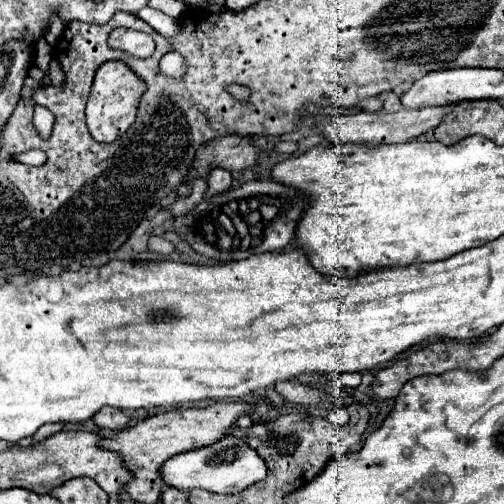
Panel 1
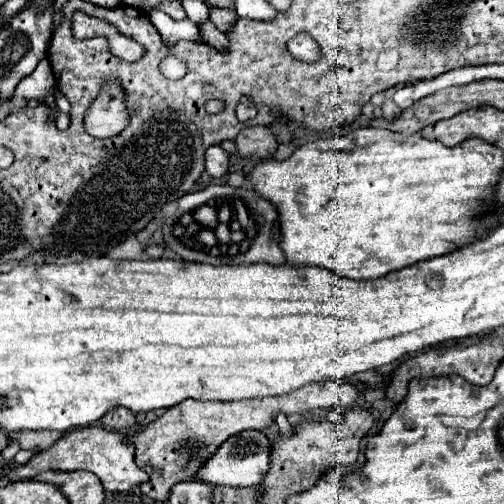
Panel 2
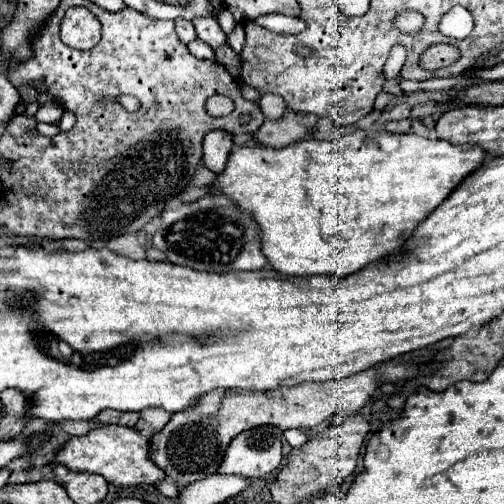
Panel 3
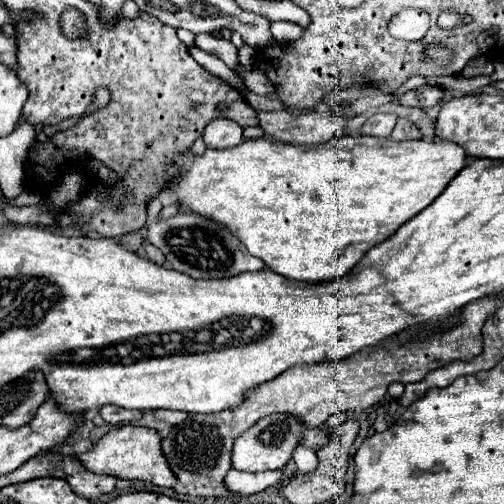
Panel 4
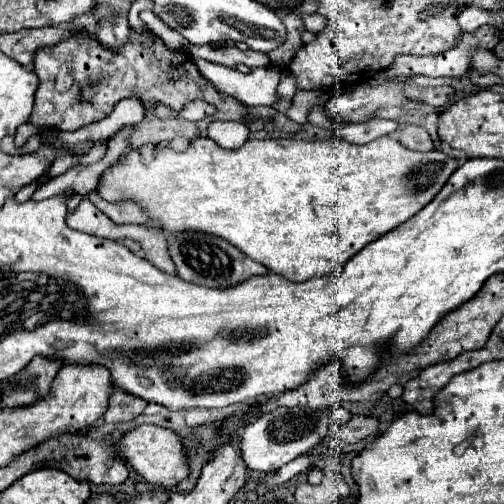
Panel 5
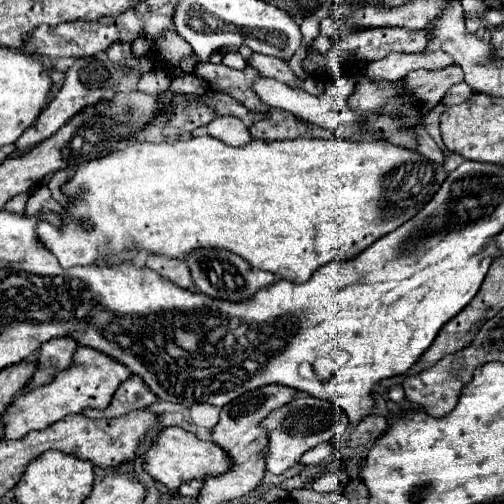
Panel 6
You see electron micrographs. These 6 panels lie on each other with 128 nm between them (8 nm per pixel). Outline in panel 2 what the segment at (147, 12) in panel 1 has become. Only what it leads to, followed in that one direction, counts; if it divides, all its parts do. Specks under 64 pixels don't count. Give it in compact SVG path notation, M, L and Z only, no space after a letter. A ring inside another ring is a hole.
M160 10L150 12L148 16L154 22L154 28L160 32L160 36L162 36L162 40L166 44L174 44L180 38L184 38L184 40L200 40L200 30L188 18L174 20L174 18L170 18L168 14L164 14Z

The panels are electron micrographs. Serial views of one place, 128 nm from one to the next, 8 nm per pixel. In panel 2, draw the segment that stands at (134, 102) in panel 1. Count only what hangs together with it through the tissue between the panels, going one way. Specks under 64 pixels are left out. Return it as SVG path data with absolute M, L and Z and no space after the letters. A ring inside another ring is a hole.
M110 80L102 86L100 94L92 100L84 124L86 132L94 138L112 138L118 136L130 122L130 114L126 108L124 88L118 80Z

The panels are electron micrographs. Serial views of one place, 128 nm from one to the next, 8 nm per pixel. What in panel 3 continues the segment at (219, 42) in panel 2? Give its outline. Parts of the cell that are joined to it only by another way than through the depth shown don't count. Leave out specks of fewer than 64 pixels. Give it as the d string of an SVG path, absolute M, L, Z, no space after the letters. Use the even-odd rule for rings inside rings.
M226 44L224 48L216 48L214 50L216 52L216 60L222 64L222 66L226 66L226 70L232 74L232 76L238 76L238 72L240 72L240 58L238 58L238 54Z

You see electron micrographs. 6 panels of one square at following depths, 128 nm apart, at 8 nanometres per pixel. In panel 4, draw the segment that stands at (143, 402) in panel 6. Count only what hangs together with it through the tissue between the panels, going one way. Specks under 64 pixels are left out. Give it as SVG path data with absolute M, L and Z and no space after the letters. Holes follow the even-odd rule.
M104 406L104 408L100 408L100 416L104 418L106 424L118 426L118 424L136 424L142 418L142 412L116 408L116 406Z

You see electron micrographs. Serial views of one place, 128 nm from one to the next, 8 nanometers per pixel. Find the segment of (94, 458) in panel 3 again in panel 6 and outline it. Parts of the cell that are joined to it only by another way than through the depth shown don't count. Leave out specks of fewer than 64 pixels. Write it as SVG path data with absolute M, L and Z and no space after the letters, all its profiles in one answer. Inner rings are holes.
M164 428L158 432L158 436L152 440L150 448L144 452L144 470L160 484L164 484L170 490L178 490L182 482L188 482L192 478L204 480L208 474L222 474L230 468L228 456L212 442L198 440L192 432L186 432L182 428Z

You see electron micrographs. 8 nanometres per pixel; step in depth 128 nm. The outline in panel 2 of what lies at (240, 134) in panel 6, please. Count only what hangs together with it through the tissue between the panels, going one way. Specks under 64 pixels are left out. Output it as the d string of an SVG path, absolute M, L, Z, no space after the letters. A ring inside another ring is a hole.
M210 146L206 150L206 174L210 178L222 178L228 172L228 152L220 146Z

